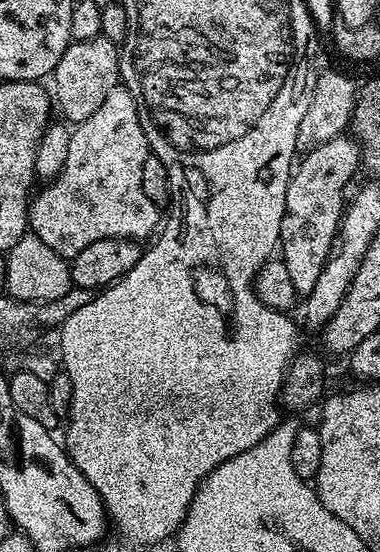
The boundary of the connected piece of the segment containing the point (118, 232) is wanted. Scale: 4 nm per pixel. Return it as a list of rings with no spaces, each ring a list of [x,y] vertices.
[[[123,86],[113,88],[103,101],[103,106],[99,106],[99,110],[91,114],[91,118],[70,131],[66,165],[54,180],[42,187],[45,189],[41,193],[38,191],[32,197],[29,206],[29,232],[37,235],[43,245],[49,246],[55,254],[64,258],[72,258],[79,254],[79,250],[91,246],[91,242],[99,242],[103,238],[148,241],[158,231],[163,220],[162,213],[157,213],[158,205],[150,201],[143,192],[143,162],[150,154],[149,143],[139,122],[135,98],[131,98],[131,94]]]

